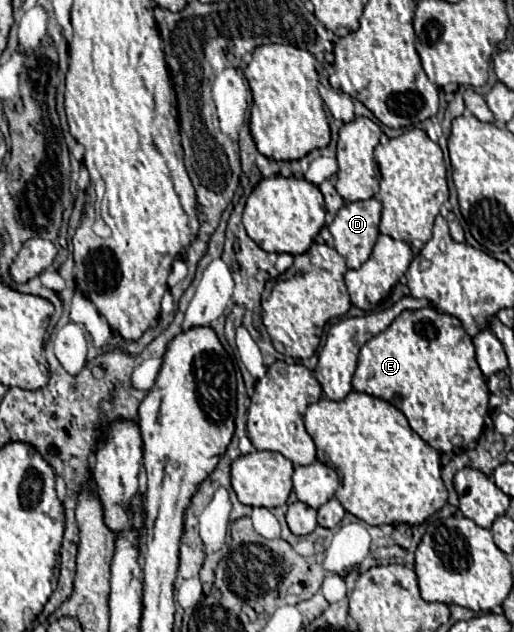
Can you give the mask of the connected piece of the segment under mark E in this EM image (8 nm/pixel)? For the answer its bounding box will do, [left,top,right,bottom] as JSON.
[353,307,489,453]

